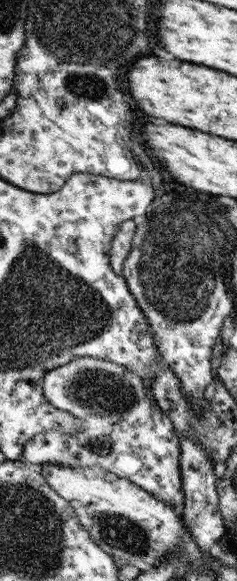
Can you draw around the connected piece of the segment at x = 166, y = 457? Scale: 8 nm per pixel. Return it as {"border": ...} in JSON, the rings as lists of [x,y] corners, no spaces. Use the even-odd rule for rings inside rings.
{"border":[[[85,356],[50,369],[42,385],[50,404],[80,419],[84,431],[76,434],[61,434],[55,430],[38,433],[25,445],[27,461],[40,468],[43,465],[83,469],[101,467],[132,481],[167,505],[186,500],[178,430],[171,418],[156,408],[138,373],[112,361]]]}

